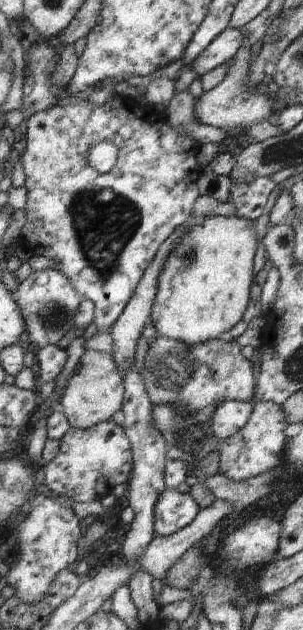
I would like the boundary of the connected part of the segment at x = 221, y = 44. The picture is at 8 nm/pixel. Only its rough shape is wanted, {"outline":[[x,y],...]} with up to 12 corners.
{"outline":[[228,27],[188,68],[201,78],[235,58],[245,44]]}

